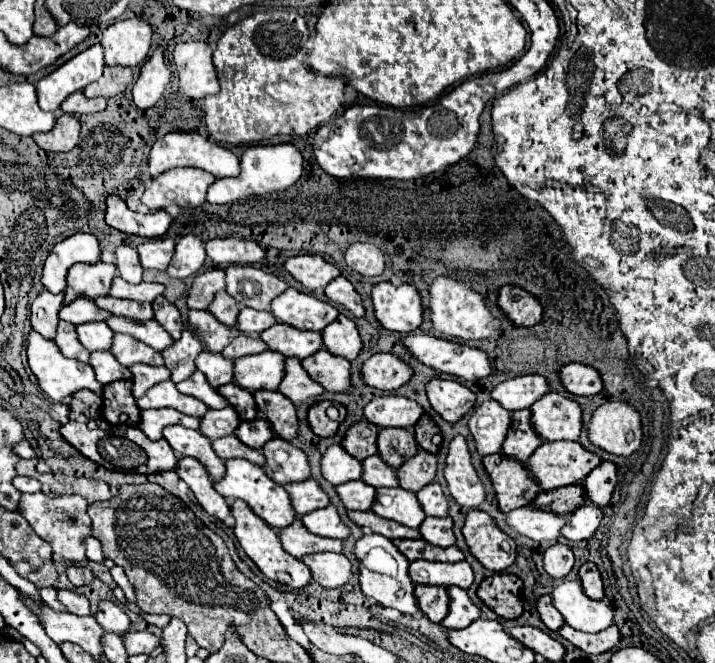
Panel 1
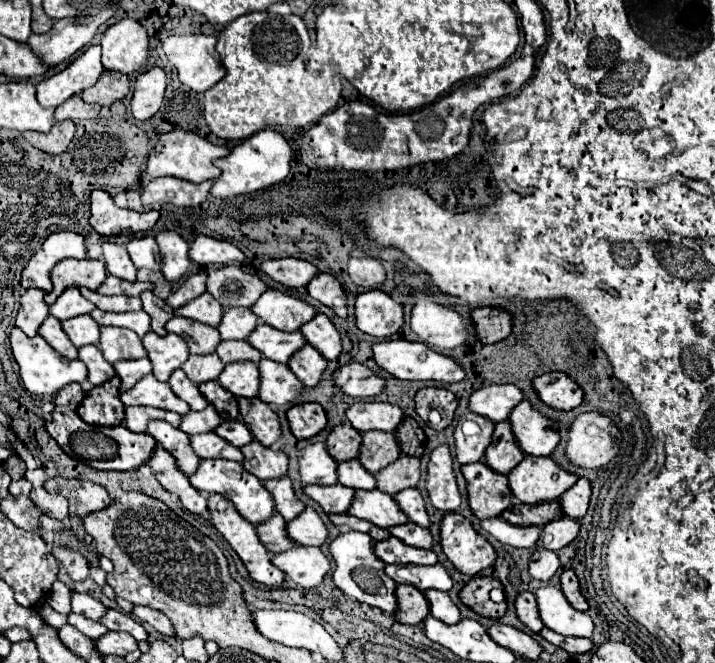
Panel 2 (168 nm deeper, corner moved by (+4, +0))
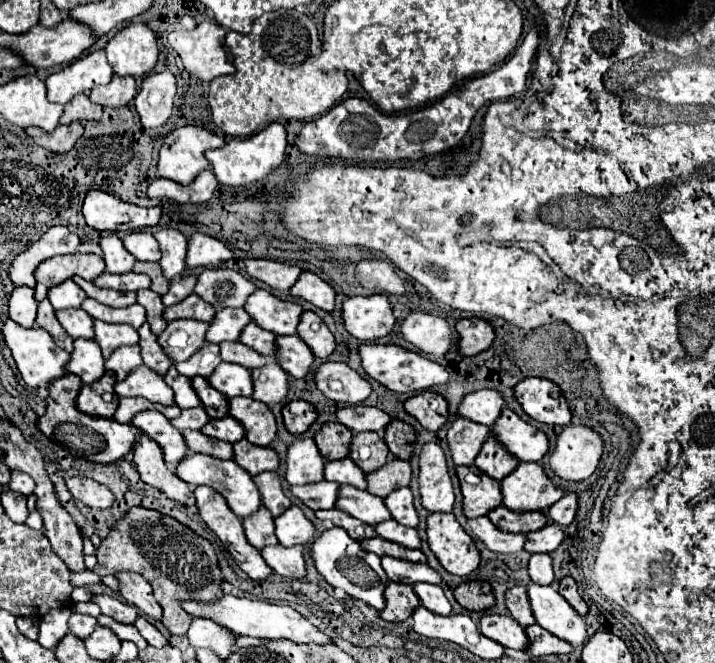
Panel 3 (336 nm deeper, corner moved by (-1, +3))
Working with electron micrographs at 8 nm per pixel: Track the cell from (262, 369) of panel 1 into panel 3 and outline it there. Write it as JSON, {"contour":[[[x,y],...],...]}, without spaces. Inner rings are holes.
{"contour":[[[220,363],[214,373],[208,377],[208,383],[220,391],[222,395],[226,395],[228,399],[232,397],[250,397],[252,393],[252,381],[250,381],[250,371],[248,369],[240,369],[238,365],[230,365],[230,363]]]}

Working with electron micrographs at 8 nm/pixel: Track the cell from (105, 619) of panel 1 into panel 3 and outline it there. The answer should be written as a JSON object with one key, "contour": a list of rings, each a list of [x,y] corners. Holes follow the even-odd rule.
{"contour":[[[138,617],[136,623],[134,623],[134,627],[148,641],[148,645],[152,645],[152,647],[164,647],[164,645],[168,645],[168,639],[146,617]]]}

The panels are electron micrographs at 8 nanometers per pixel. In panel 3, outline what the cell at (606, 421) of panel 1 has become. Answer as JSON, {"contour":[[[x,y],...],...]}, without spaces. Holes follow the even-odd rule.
{"contour":[[[566,425],[556,441],[556,449],[550,453],[550,467],[554,475],[558,475],[560,479],[576,483],[588,479],[594,473],[600,457],[602,457],[602,439],[598,433],[594,433],[584,425]]]}

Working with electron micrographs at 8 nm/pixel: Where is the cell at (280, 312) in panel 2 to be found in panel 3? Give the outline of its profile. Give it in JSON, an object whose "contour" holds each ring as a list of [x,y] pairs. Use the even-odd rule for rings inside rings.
{"contour":[[[256,289],[246,299],[244,309],[258,327],[274,335],[294,335],[298,327],[298,317],[302,313],[302,307],[298,303],[280,301],[264,289]]]}

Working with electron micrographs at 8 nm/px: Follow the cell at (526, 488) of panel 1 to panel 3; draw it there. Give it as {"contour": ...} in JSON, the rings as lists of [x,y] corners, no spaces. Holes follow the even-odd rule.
{"contour":[[[456,467],[456,475],[460,481],[462,489],[462,505],[464,505],[464,515],[466,517],[480,517],[488,515],[492,509],[496,509],[502,503],[502,493],[498,481],[492,477],[486,477],[484,473],[478,473],[476,467]],[[466,473],[476,473],[482,481],[478,485],[468,485],[464,481]]]}

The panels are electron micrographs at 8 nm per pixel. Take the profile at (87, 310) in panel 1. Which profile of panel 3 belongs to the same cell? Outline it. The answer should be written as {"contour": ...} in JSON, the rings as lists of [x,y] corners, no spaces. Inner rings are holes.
{"contour":[[[64,281],[60,285],[54,285],[48,289],[48,299],[54,309],[68,309],[68,307],[80,307],[86,299],[86,293],[72,281]]]}

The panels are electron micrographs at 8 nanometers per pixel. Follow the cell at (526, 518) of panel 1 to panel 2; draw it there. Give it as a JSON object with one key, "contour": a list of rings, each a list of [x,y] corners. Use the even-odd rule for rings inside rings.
{"contour":[[[489,518],[489,520],[481,520],[481,526],[485,532],[489,532],[491,536],[495,536],[497,540],[501,540],[507,546],[515,546],[515,548],[535,548],[541,528],[537,526],[515,526],[509,524],[501,518]]]}

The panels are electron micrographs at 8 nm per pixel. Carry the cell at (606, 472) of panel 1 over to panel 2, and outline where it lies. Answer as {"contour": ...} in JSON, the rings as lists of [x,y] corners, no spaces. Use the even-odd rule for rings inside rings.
{"contour":[[[579,478],[565,496],[561,496],[561,508],[563,514],[569,518],[583,518],[587,508],[589,508],[589,498],[591,498],[591,482],[587,478]]]}

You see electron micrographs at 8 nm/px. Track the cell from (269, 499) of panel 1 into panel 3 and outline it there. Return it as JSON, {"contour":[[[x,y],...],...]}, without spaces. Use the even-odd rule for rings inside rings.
{"contour":[[[186,455],[176,471],[174,471],[182,481],[186,481],[188,485],[208,485],[212,489],[216,489],[228,503],[228,507],[242,519],[250,513],[256,513],[258,507],[262,505],[260,503],[260,497],[258,497],[258,491],[254,489],[254,483],[252,483],[252,477],[240,467],[236,465],[236,461],[228,459],[228,461],[222,461],[222,459],[216,459],[216,457],[210,457],[210,455]]]}

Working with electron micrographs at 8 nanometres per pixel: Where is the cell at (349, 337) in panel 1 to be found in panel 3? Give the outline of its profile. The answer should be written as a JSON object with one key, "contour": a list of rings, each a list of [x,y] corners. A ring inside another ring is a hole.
{"contour":[[[304,311],[300,315],[300,325],[298,325],[298,331],[296,335],[310,347],[310,351],[314,353],[314,357],[318,359],[326,359],[336,343],[334,343],[334,337],[332,333],[328,331],[328,327],[324,325],[324,321],[312,313],[312,311]]]}

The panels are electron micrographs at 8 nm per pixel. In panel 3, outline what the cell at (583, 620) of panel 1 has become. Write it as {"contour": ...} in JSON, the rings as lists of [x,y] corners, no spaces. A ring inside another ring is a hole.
{"contour":[[[530,583],[528,601],[534,621],[542,629],[546,629],[562,641],[568,641],[574,647],[580,647],[588,641],[584,619],[578,617],[578,613],[574,613],[570,605],[566,605],[566,599],[552,585],[540,587]]]}

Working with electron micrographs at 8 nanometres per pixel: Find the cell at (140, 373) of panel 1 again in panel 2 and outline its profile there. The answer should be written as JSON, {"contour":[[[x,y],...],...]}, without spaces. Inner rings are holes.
{"contour":[[[141,358],[141,360],[125,360],[125,362],[117,362],[115,366],[117,376],[121,378],[121,392],[131,390],[143,376],[151,374],[151,360],[149,358]]]}

